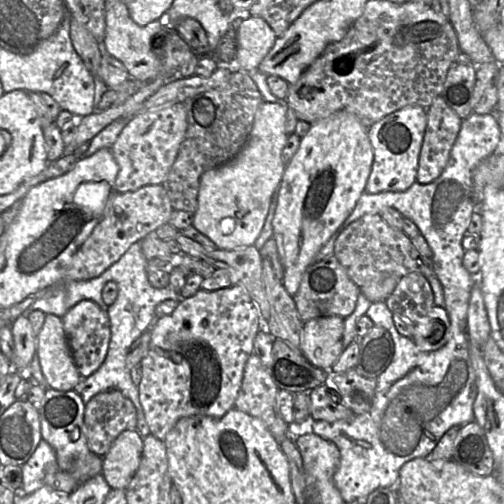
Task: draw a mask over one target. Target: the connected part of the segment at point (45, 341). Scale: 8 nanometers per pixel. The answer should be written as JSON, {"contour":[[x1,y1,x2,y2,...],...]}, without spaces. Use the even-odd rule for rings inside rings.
{"contour":[[46,314,36,340,36,355,49,388,73,390,80,380,80,374,74,363,61,317]]}

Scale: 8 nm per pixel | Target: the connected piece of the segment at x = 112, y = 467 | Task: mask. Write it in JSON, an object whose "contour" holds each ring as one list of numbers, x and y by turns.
{"contour":[[136,430,123,431,102,458,102,474,111,489,126,490,142,457,143,439]]}

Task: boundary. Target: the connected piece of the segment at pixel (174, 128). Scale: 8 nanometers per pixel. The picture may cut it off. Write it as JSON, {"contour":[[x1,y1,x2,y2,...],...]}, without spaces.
{"contour":[[184,103,154,107,128,119,126,126,111,146,119,171,115,180,117,192,135,191,146,185,162,184,175,162,187,131]]}

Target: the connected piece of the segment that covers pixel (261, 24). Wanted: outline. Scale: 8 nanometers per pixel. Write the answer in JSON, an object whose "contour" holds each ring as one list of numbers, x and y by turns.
{"contour":[[261,17,243,20,237,31,236,67,245,72,258,71,258,66,272,49,276,35]]}

